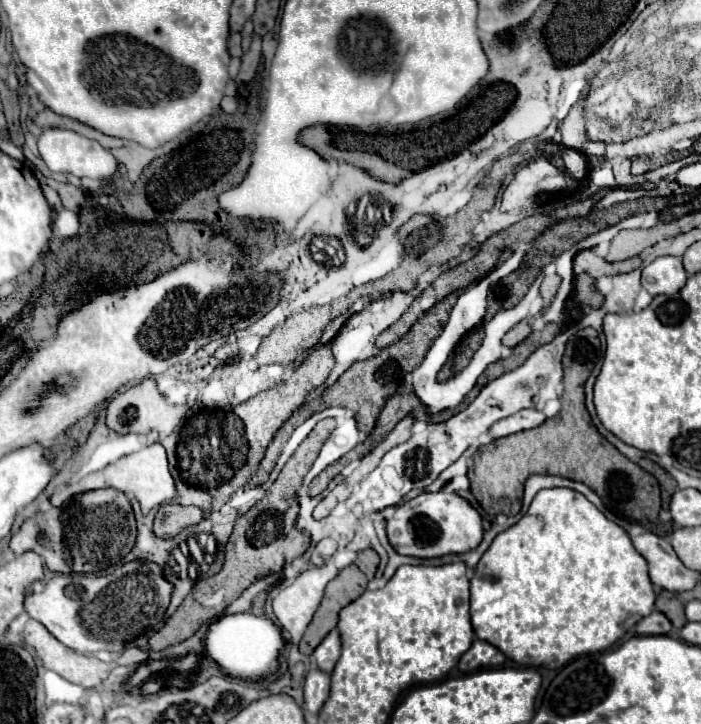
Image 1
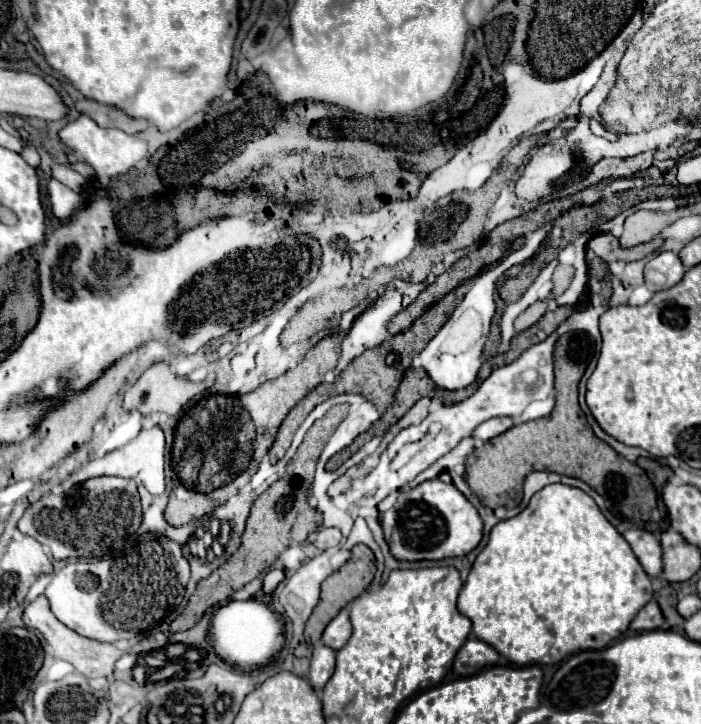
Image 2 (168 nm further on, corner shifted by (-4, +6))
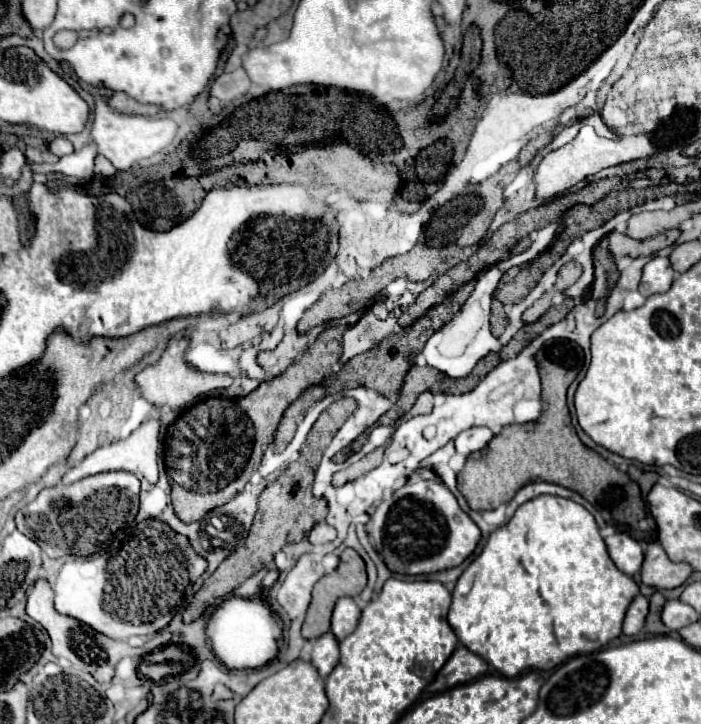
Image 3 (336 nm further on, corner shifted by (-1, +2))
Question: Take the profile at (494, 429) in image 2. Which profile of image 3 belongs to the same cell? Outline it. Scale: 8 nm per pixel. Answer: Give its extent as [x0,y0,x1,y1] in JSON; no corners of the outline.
[456,426,494,460]

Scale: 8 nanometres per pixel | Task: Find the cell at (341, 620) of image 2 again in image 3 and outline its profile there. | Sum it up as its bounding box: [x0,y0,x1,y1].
[330,598,360,640]

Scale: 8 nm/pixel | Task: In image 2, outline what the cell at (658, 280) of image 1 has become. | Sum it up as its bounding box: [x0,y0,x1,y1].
[645,252,685,292]

